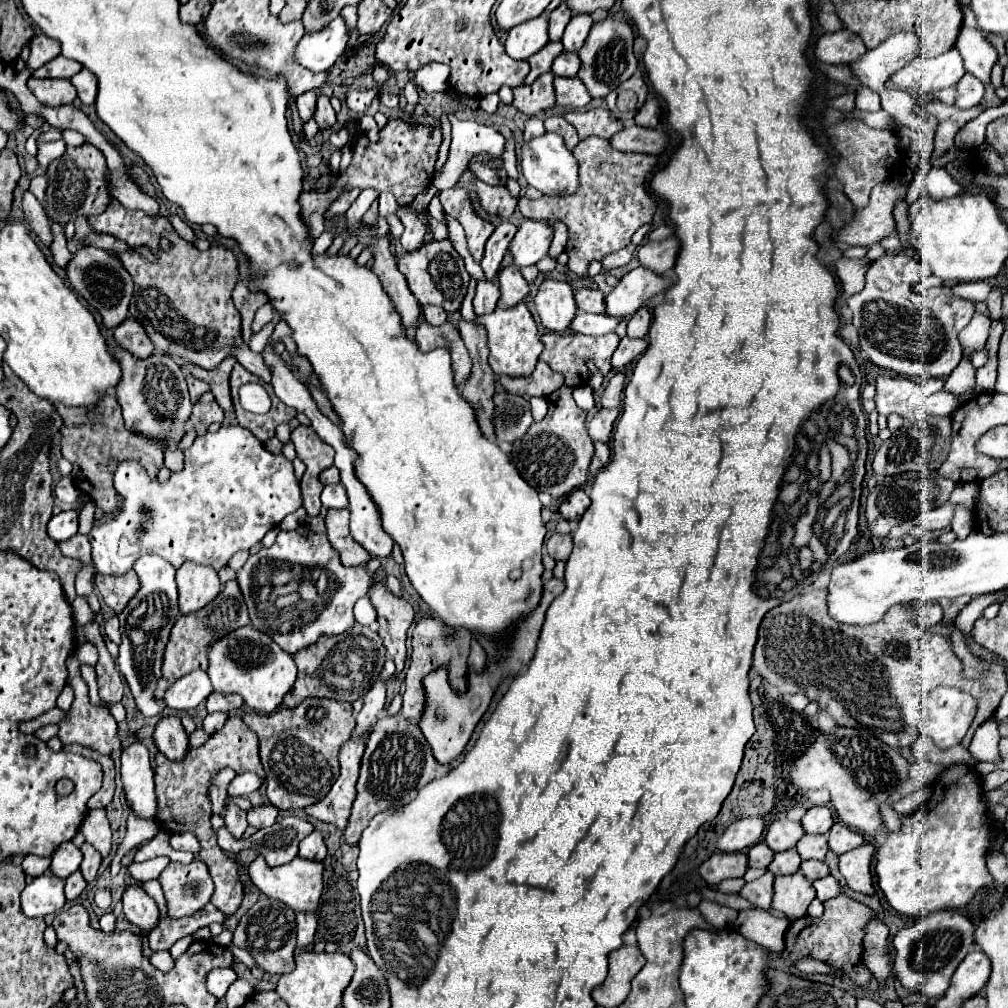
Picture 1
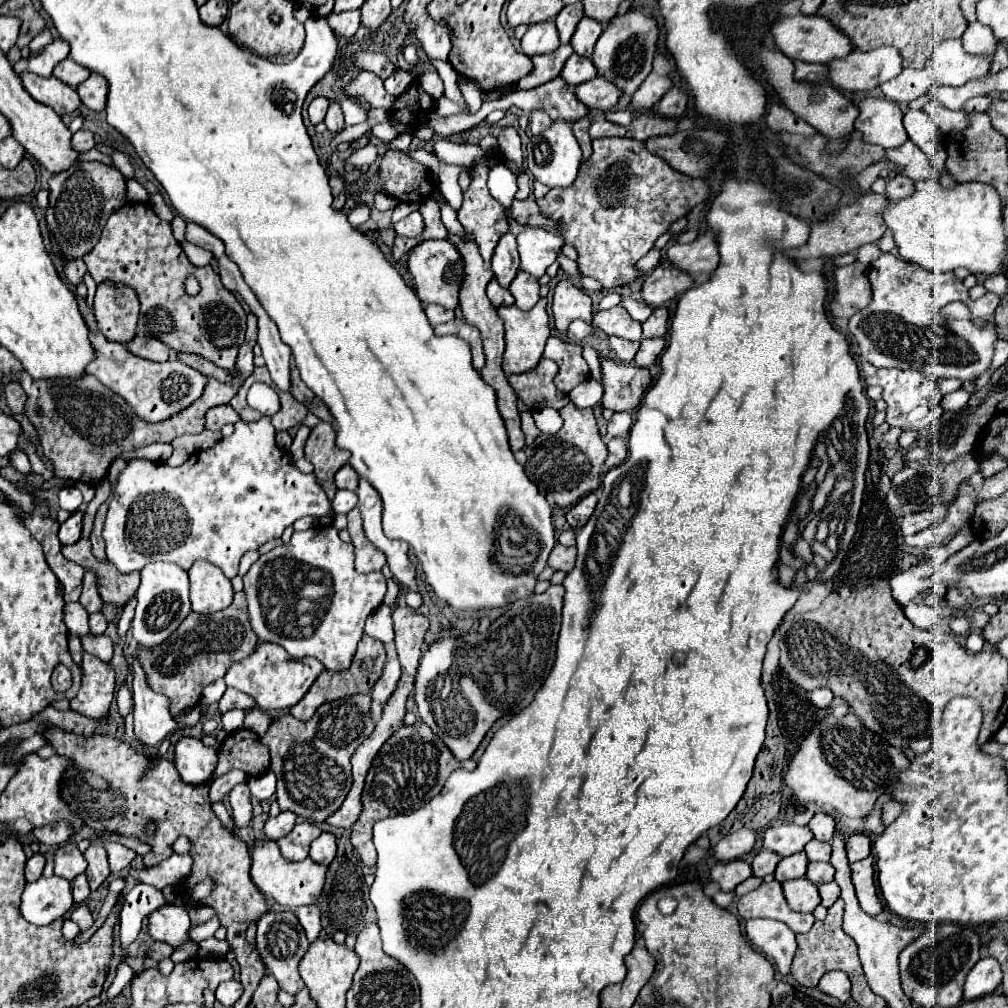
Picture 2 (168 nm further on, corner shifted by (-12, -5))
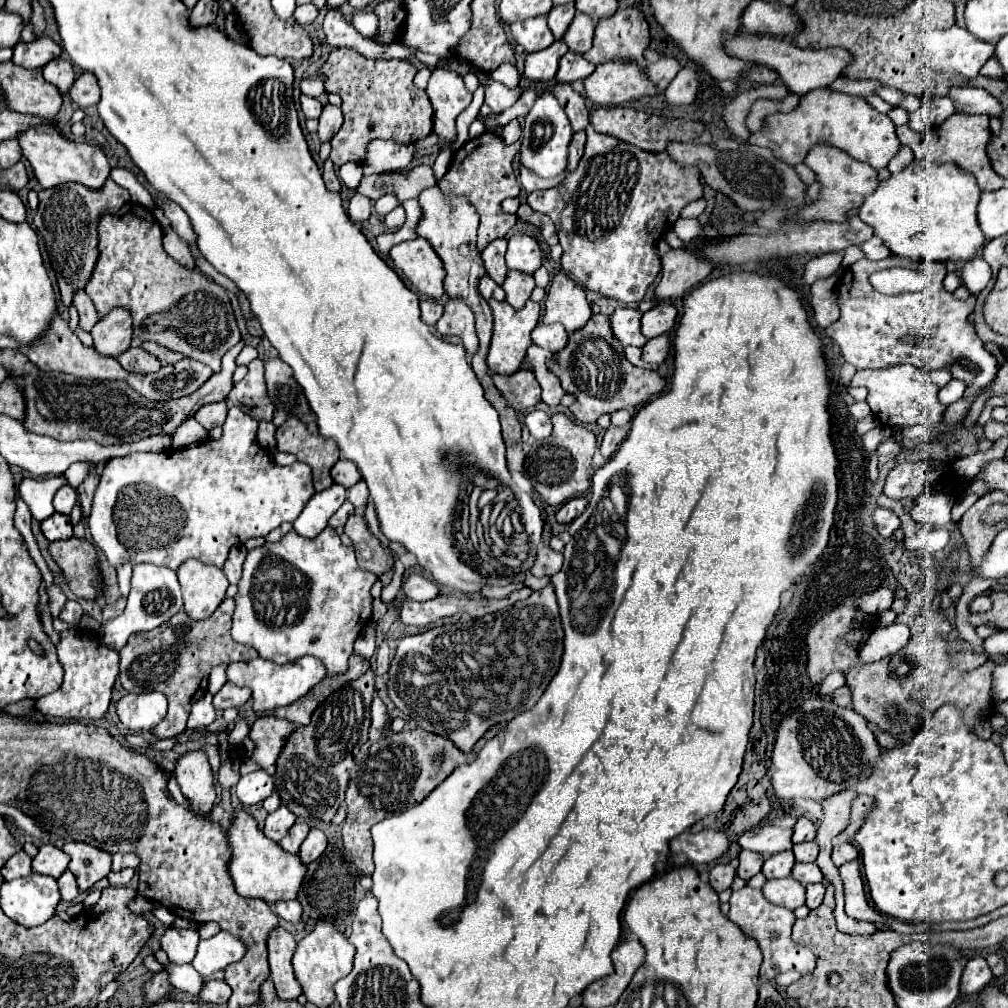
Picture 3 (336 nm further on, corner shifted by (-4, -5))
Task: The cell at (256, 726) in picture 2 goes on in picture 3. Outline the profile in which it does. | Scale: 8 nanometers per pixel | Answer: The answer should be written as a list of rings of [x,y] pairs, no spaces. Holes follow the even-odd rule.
[[[258,716],[252,724],[250,738],[254,740],[256,748],[252,752],[252,760],[268,774],[274,774],[276,758],[280,748],[284,746],[284,738],[296,728],[296,724],[288,720],[280,720],[276,716]]]

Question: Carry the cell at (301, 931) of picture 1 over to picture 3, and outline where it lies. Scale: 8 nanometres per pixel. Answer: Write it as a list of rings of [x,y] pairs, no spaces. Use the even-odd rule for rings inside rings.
[[[298,900],[276,902],[274,912],[276,912],[280,918],[284,918],[284,920],[288,920],[288,922],[292,922],[292,924],[298,924],[298,922],[302,920],[302,906],[300,906]]]

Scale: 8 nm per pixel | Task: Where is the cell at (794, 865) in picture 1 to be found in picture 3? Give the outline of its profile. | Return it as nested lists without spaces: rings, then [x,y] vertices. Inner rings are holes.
[[[792,850],[786,852],[778,852],[776,856],[766,858],[762,874],[766,878],[780,878],[780,876],[790,876],[790,870],[794,866],[794,854]]]

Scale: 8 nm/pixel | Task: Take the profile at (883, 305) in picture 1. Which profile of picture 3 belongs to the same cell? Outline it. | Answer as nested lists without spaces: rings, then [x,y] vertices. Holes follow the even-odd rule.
[[[888,256],[876,262],[862,258],[844,270],[838,282],[840,318],[826,328],[826,334],[832,340],[836,340],[836,344],[840,346],[844,360],[856,366],[858,370],[892,366],[892,364],[914,364],[924,372],[944,368],[952,374],[952,378],[966,382],[966,386],[976,386],[976,388],[988,386],[996,376],[998,364],[994,356],[990,356],[984,350],[984,344],[976,336],[974,328],[966,322],[966,318],[974,312],[976,296],[972,294],[966,300],[958,300],[954,294],[944,290],[942,286],[942,280],[946,276],[944,262],[936,262],[936,274],[924,290],[898,294],[898,296],[884,296],[870,284],[868,278],[870,274],[892,266],[918,270],[920,262],[912,262],[896,256]],[[904,336],[916,340],[930,340],[930,346],[904,344],[902,342]]]

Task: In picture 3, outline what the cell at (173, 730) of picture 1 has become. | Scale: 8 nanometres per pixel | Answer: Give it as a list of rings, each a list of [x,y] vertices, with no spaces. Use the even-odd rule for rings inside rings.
[[[202,750],[186,752],[174,762],[174,776],[182,794],[190,800],[190,810],[196,814],[208,814],[216,800],[214,776],[208,756]]]

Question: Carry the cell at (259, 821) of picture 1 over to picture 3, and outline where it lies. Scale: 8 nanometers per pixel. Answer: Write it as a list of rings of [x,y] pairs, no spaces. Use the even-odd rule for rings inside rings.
[[[282,804],[276,812],[268,814],[268,818],[266,818],[266,822],[264,822],[264,834],[266,834],[270,840],[280,842],[280,840],[288,834],[288,830],[292,828],[294,820],[296,820],[296,816],[294,816],[290,810],[286,810],[286,806]]]

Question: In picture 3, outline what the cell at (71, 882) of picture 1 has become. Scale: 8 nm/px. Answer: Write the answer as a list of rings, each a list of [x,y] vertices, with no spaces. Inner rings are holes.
[[[66,870],[62,874],[62,878],[58,880],[58,886],[60,886],[60,894],[62,894],[62,900],[64,902],[72,902],[76,896],[78,896],[78,886],[76,886],[76,878],[70,870]]]

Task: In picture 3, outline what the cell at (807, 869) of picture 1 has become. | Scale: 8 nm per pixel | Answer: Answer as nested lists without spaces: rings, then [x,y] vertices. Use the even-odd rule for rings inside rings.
[[[796,862],[794,868],[792,868],[792,878],[796,878],[804,886],[812,884],[812,882],[824,882],[824,876],[822,876],[816,862],[808,862],[808,864]]]

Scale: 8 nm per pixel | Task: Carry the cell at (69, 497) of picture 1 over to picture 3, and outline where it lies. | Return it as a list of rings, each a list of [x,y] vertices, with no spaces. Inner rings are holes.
[[[70,484],[62,486],[62,488],[56,492],[56,496],[54,496],[54,508],[56,508],[56,512],[60,512],[60,514],[70,514],[74,502],[76,502],[76,492],[74,492],[74,488],[72,488]]]

